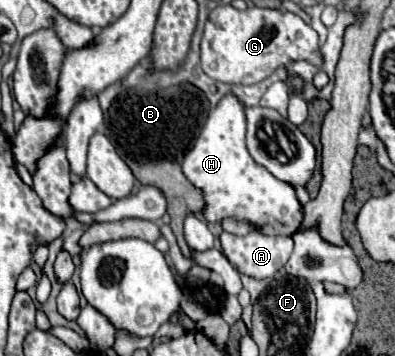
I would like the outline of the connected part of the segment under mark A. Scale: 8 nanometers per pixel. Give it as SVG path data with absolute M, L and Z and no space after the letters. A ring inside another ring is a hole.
M253 230L245 236L221 232L221 250L225 258L245 276L263 280L273 278L289 260L293 252L291 236L265 236Z

